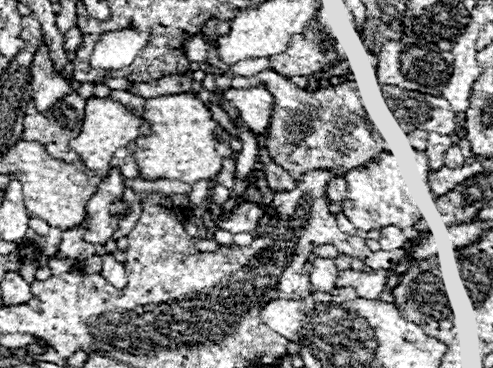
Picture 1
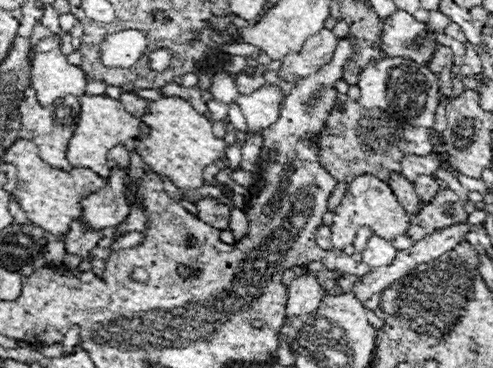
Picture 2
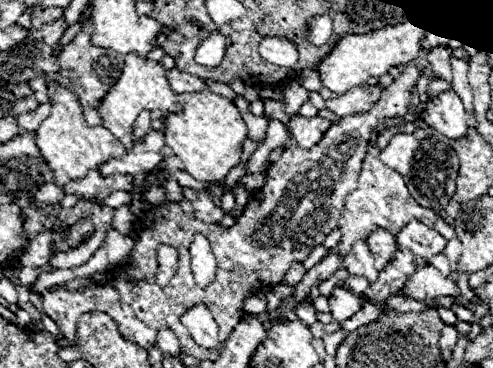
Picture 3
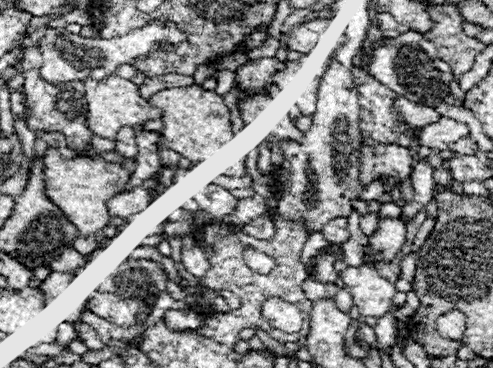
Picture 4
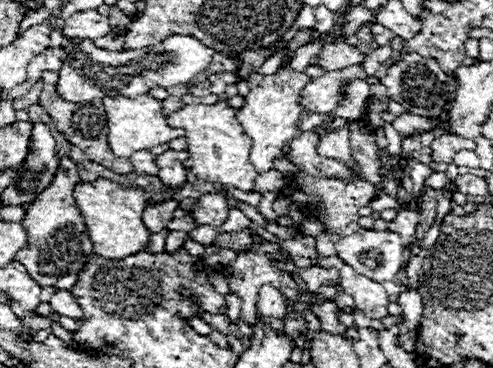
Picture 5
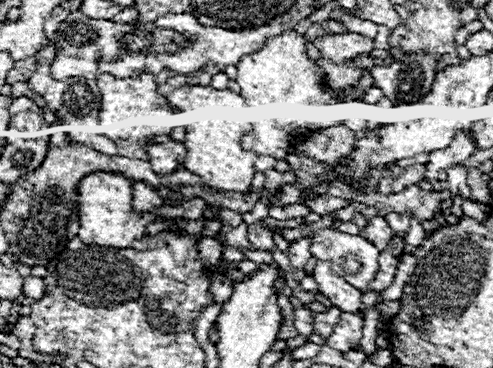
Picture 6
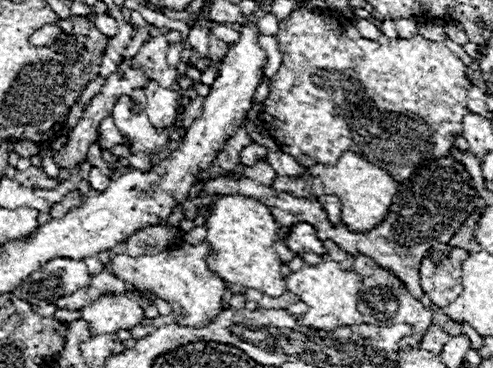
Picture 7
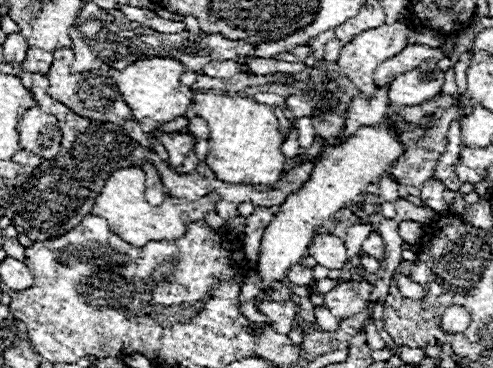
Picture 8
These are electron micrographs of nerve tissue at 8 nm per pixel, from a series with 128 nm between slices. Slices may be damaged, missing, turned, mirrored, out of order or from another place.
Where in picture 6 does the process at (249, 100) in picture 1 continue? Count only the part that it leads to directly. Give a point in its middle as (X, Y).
(336, 77)

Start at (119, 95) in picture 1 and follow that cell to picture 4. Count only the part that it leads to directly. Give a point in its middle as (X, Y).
(151, 86)

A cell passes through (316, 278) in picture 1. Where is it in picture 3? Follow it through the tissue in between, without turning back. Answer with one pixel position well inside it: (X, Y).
(250, 334)

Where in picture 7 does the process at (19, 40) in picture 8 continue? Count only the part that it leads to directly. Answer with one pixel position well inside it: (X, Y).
(454, 351)

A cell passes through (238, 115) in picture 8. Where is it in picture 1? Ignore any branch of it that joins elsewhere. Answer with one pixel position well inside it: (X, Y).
(187, 146)

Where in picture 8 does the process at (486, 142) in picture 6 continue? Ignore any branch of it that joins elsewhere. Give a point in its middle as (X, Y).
(490, 80)

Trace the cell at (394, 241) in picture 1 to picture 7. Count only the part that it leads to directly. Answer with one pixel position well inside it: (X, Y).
(129, 116)

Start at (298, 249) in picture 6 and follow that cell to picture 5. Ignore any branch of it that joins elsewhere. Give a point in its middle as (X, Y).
(326, 244)

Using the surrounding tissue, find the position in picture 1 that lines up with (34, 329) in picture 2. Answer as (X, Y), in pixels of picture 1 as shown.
(44, 332)

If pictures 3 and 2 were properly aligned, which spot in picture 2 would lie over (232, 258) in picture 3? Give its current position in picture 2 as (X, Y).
(252, 247)

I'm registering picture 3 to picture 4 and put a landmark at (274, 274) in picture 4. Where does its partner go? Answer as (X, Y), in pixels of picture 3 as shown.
(211, 287)

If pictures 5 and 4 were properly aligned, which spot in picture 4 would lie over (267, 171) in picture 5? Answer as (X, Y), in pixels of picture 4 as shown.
(266, 162)

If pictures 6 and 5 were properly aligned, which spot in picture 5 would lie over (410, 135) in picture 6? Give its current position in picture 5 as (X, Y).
(423, 129)

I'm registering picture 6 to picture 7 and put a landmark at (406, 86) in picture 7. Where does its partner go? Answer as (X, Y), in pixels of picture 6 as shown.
(84, 321)

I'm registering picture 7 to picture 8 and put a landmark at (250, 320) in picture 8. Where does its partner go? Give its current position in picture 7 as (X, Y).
(251, 62)

